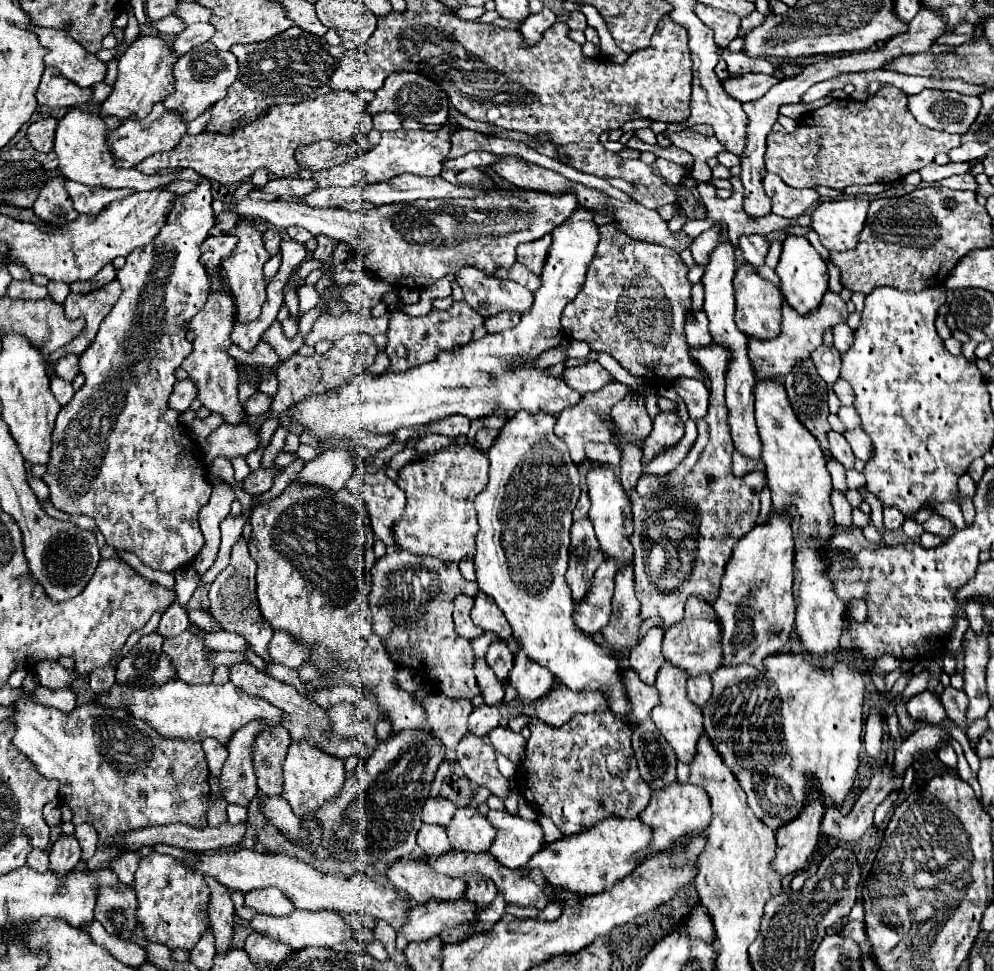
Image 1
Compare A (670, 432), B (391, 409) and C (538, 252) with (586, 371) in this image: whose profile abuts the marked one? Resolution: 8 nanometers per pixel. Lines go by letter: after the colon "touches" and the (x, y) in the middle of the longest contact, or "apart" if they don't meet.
A: apart
B: touches (571, 386)
C: apart

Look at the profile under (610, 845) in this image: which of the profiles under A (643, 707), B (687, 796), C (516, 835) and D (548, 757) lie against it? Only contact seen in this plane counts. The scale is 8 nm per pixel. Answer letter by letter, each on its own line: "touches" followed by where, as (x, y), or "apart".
A: apart
B: touches (649, 843)
C: touches (533, 855)
D: touches (600, 822)

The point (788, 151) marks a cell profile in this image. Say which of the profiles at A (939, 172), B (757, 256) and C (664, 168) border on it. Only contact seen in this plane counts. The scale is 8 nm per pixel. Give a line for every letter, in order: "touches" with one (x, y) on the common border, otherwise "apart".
A: touches (925, 165)
B: apart
C: apart

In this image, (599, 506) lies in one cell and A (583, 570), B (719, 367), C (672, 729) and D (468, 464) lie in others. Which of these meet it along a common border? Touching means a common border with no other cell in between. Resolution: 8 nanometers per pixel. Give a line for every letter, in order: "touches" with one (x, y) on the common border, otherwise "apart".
A: touches (596, 537)
B: touches (633, 528)
C: apart
D: apart

